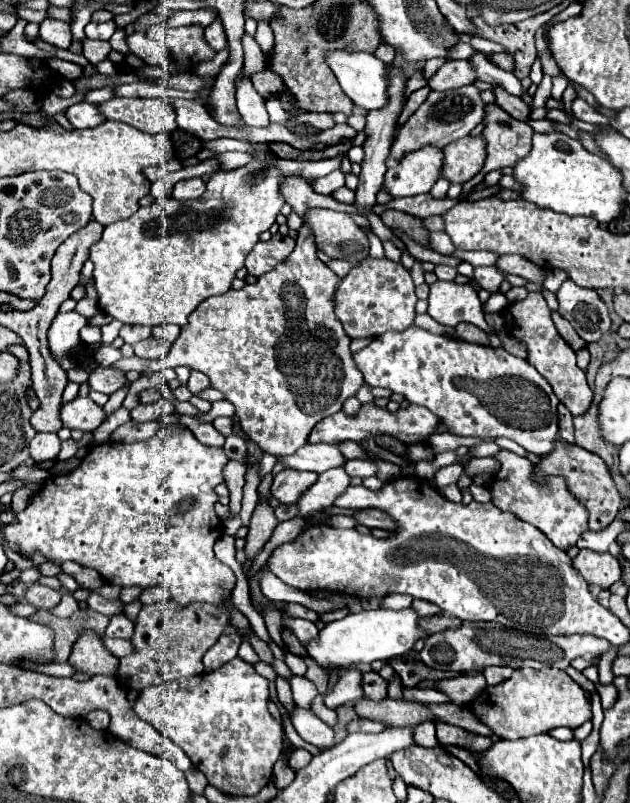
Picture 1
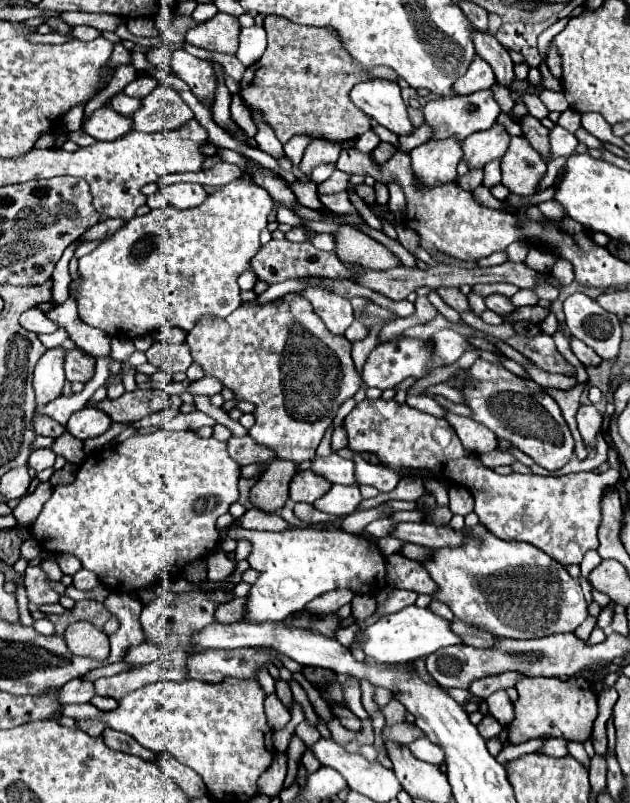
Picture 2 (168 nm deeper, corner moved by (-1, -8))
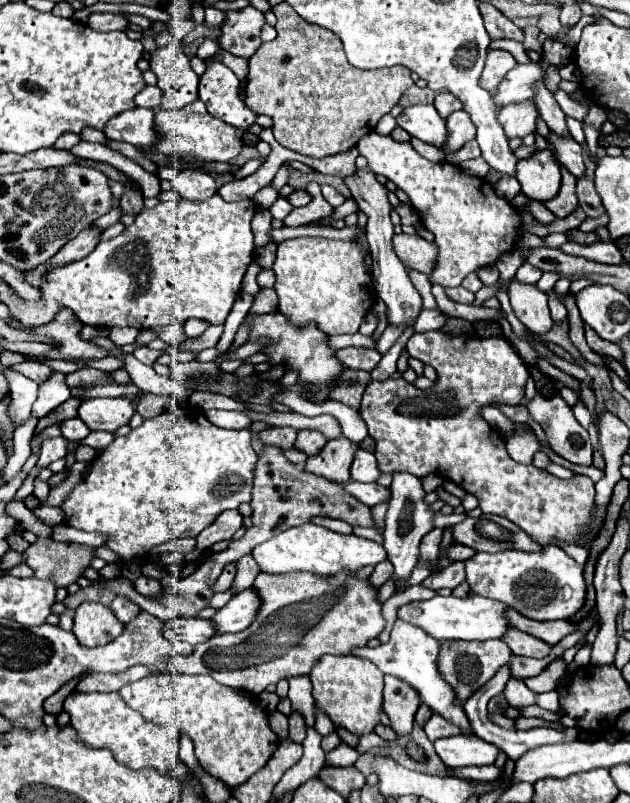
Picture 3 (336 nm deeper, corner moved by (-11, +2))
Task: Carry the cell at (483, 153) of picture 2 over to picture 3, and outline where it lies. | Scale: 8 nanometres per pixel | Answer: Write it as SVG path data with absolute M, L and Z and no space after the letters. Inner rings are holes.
M533 99L515 103L515 105L505 105L499 111L499 121L509 139L535 133L537 117L539 117L539 111L537 111L537 105Z

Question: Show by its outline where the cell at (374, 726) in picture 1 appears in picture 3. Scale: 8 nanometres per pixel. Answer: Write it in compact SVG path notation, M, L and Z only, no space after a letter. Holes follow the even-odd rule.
M437 713L431 715L431 719L427 721L427 725L423 729L425 729L429 741L437 741L441 737L451 737L451 735L463 733L463 729L455 729L455 725L449 725L449 721L445 721L445 717L439 717Z

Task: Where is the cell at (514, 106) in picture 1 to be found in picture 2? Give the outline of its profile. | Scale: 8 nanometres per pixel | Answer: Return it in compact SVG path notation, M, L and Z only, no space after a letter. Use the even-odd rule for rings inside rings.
M523 115L519 119L519 125L523 129L523 137L531 143L531 147L537 149L541 153L541 157L547 157L547 153L549 153L549 139L547 139L549 129L545 129L541 125L541 121L531 117L531 115Z

